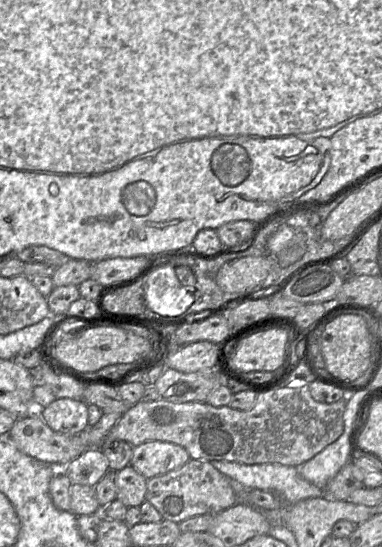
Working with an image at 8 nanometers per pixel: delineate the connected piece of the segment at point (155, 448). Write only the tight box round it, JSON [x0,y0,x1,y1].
[130,441,189,480]

